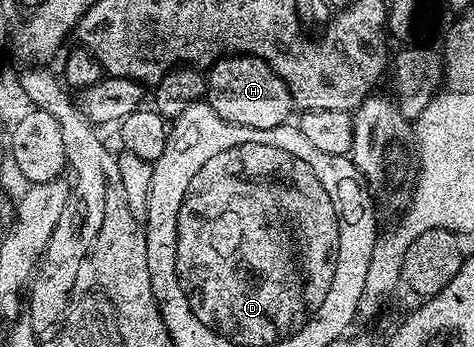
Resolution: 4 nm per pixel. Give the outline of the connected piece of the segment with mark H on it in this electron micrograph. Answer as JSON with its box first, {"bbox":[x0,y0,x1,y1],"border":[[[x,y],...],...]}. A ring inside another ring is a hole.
{"bbox":[206,55,294,129],"border":[[[225,55],[206,73],[206,103],[226,123],[255,129],[273,129],[285,124],[294,113],[292,96],[286,83],[262,59],[243,55]]]}

